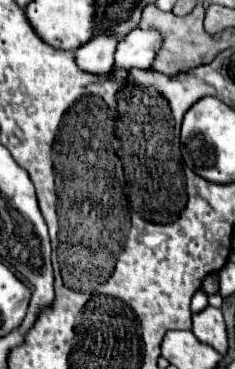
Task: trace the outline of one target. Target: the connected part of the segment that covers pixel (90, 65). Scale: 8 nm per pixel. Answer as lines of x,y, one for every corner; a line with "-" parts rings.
96,35
92,41
76,49
76,63
88,73
108,73
114,65
114,53
124,37

